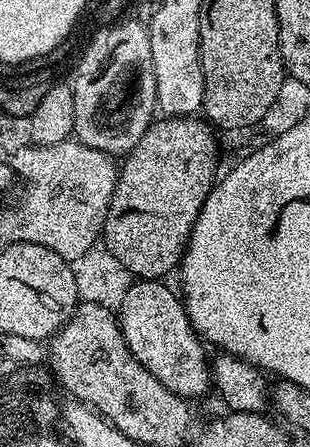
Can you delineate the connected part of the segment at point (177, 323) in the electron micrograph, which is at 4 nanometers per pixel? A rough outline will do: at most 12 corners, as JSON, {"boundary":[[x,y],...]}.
{"boundary":[[158,279],[125,286],[128,351],[178,397],[211,392],[207,346]]}

